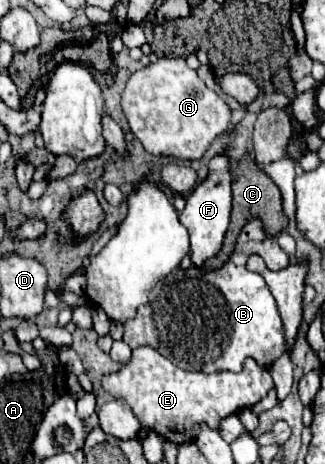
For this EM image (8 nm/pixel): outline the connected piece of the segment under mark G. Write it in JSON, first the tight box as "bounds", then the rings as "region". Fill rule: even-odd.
{"bounds":[122,58,232,160],"region":[[[158,58],[146,68],[136,70],[122,92],[122,110],[130,124],[130,130],[142,142],[142,146],[154,156],[174,156],[178,160],[198,160],[210,148],[214,138],[222,134],[232,118],[230,106],[200,80],[196,70],[188,68],[186,58]]]}

